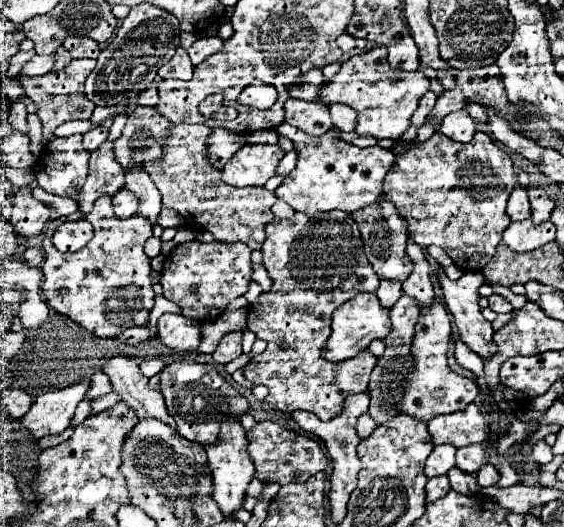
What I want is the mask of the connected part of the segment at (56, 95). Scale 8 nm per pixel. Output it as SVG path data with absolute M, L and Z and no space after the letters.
M80 58L80 60L72 60L68 66L64 66L58 72L48 72L44 76L36 76L36 78L28 78L24 76L20 80L20 84L26 90L26 96L38 106L38 116L42 120L44 126L44 142L48 144L50 140L54 140L54 128L70 122L70 120L88 120L92 116L92 110L96 108L84 94L80 94L84 90L84 80L88 78L88 74L94 70L96 60L88 60L88 58Z

